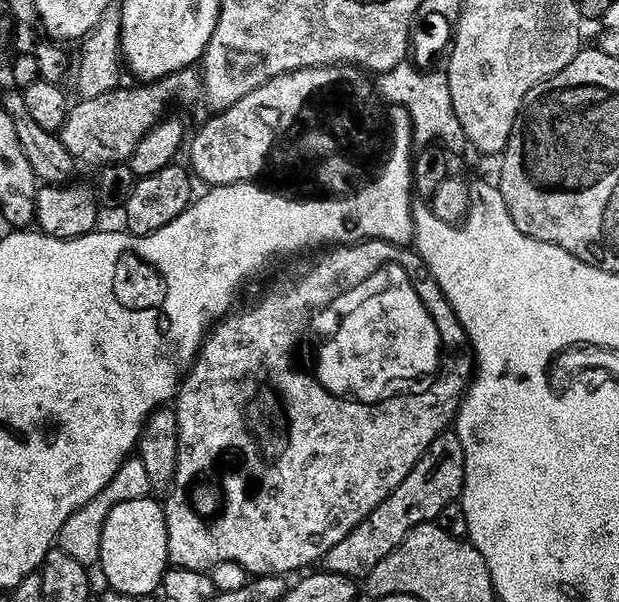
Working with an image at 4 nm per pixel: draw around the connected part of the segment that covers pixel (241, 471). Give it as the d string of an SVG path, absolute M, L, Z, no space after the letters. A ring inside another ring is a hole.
M272 304L272 308L268 308L268 312L260 312L260 316L255 316L251 310L245 311L244 316L236 315L229 315L212 329L204 343L199 359L192 365L191 373L185 377L174 401L174 411L180 423L180 465L176 471L176 479L170 488L172 497L166 500L168 559L175 567L202 572L217 564L230 562L228 548L236 548L236 552L232 552L232 556L236 556L234 562L245 566L249 573L255 574L257 577L287 577L288 572L296 572L299 568L308 570L319 565L330 549L338 546L338 542L342 542L342 538L350 535L362 522L366 522L366 518L370 518L370 514L374 514L374 510L378 510L378 506L382 506L382 502L386 502L386 498L390 498L390 494L394 494L394 490L398 490L398 486L402 486L402 482L406 482L406 478L412 473L414 466L418 466L418 462L430 450L433 442L443 432L449 431L453 427L456 417L460 415L460 406L469 390L469 386L463 383L463 372L467 372L467 369L462 366L453 376L447 376L447 370L444 370L438 376L436 392L428 391L427 396L420 396L420 399L395 400L395 402L378 405L342 402L339 397L324 395L324 392L321 392L320 388L312 383L312 380L306 380L304 376L296 376L296 372L288 372L288 348L292 348L292 340L295 339L294 333L296 333L296 316L292 316L292 312L288 312L288 304ZM220 352L264 352L264 356L220 356ZM212 364L220 364L220 368L216 368L216 372L220 372L220 376L232 376L232 380L248 380L248 384L252 384L252 380L256 380L256 376L260 376L260 372L264 372L264 368L268 368L268 372L272 372L272 376L276 376L276 380L280 380L280 388L284 388L284 392L288 392L288 400L292 400L292 452L288 452L288 456L284 456L284 460L280 460L280 464L276 464L276 468L264 468L264 464L260 464L260 456L256 456L256 448L252 448L252 440L248 440L248 428L244 428L244 396L248 396L248 388L212 388ZM194 396L200 396L200 400L216 400L216 396L224 396L224 400L228 400L228 396L240 396L240 400L236 400L236 404L196 404L196 408L200 408L200 412L236 412L236 416L200 416L200 420L192 420ZM216 464L232 464L232 476L228 476L228 468L224 468L224 472L216 472ZM200 472L204 472L204 476L220 476L220 480L224 480L224 484L228 484L228 480L232 480L232 496L228 496L228 516L224 516L224 528L220 528L220 496L212 496L212 500L208 500L208 496L204 496L205 487L200 488L200 484L192 484L192 480L204 480L204 476L200 476Z

